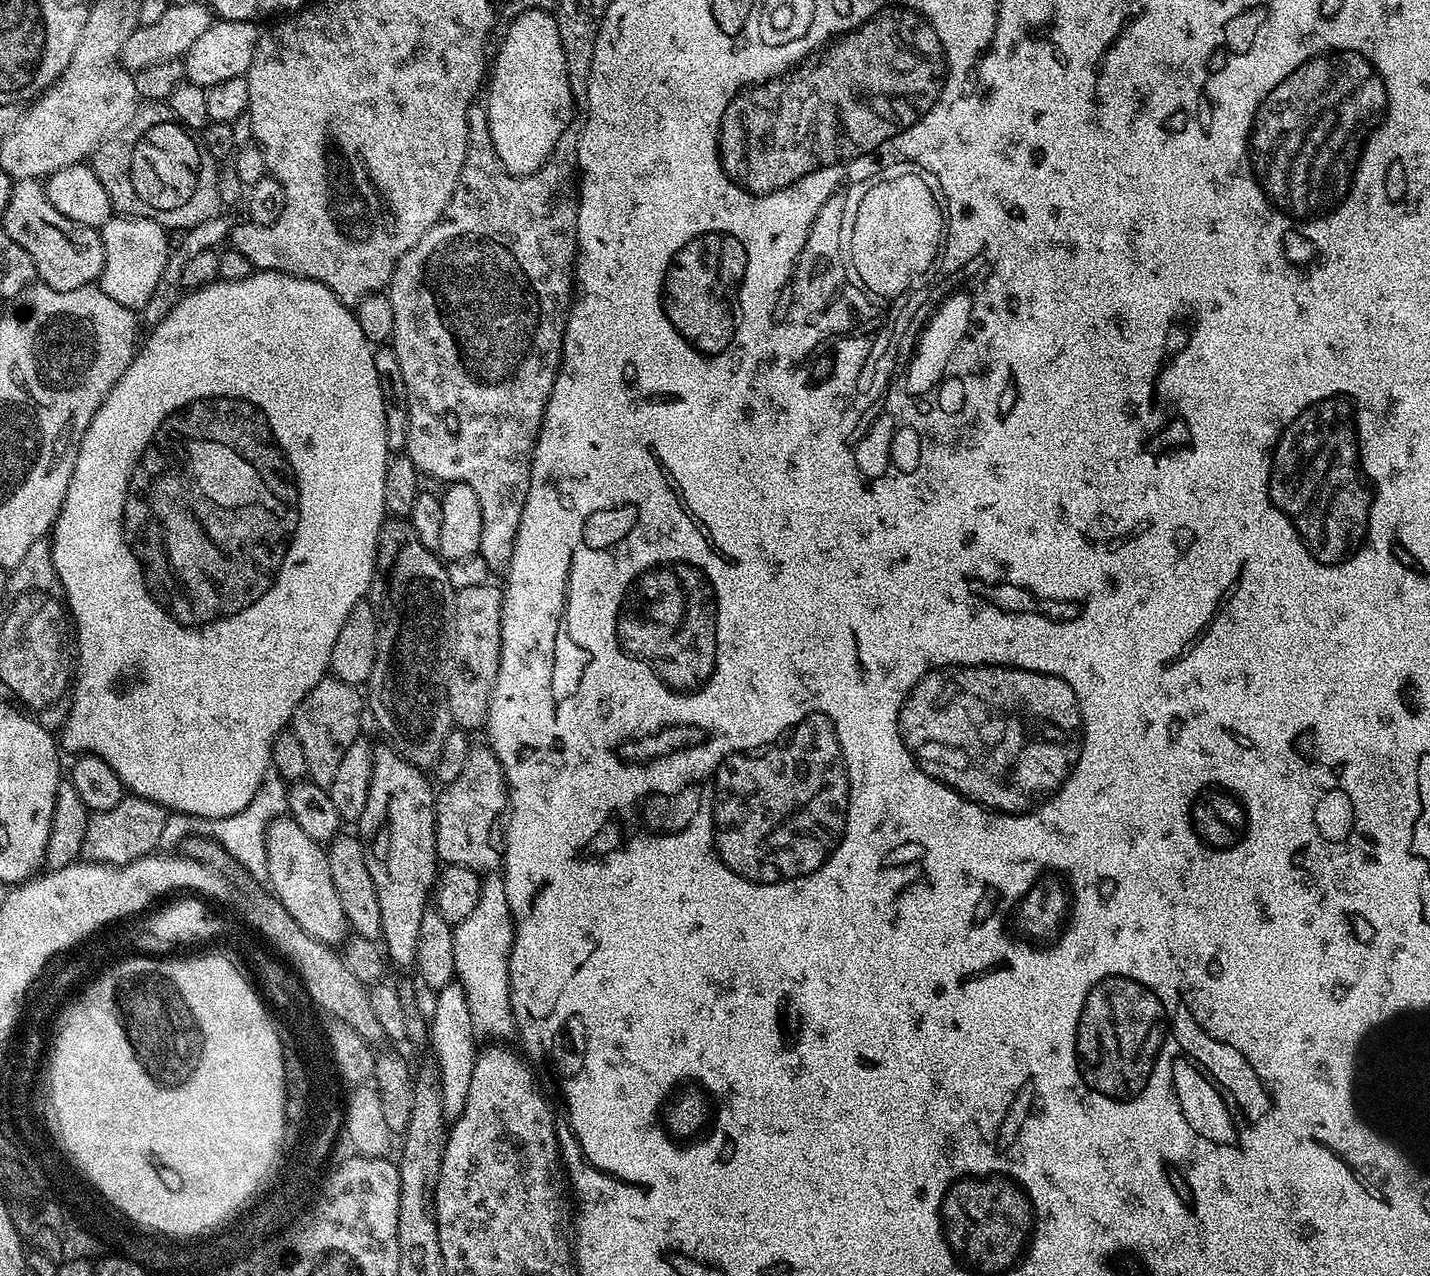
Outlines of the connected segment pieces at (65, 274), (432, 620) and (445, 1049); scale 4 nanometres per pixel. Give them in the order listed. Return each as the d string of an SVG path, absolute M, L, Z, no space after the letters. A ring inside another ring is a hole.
M34 180L15 181L2 220L3 231L8 232L10 238L14 238L14 242L32 256L37 277L54 290L70 292L99 281L104 269L104 247L99 231L78 222L70 222L66 214L54 210L43 183Z
M404 518L385 519L380 531L376 571L380 579L378 591L375 593L376 600L374 599L378 642L374 654L374 670L370 670L366 685L366 708L370 716L372 712L377 726L384 731L384 736L388 739L385 741L395 752L407 758L415 768L435 769L440 763L446 738L454 730L444 680L436 677L442 672L441 661L440 664L436 661L436 651L444 639L449 639L454 628L454 589L445 561L441 560L433 549L422 546L411 523Z
M452 981L436 993L436 1005L427 1021L427 1043L432 1043L431 1055L440 1071L440 1097L445 1117L455 1118L466 1106L466 1093L470 1091L470 1077L474 1075L474 1062L478 1051L478 1035L471 1024L470 1009L467 1006L464 988Z

